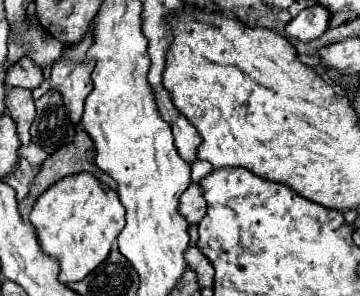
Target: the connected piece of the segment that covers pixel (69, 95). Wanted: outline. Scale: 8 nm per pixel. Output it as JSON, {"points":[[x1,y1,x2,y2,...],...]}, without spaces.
{"points":[[57,61,51,69,51,89,63,95,63,103,69,111,73,125,81,121,85,97,93,91,91,71,91,63,71,65,71,61]]}

